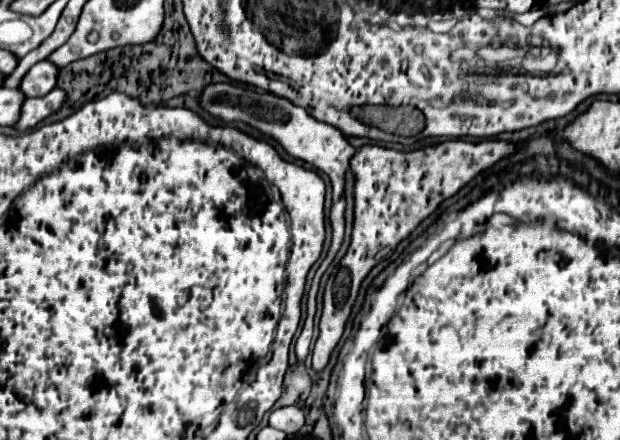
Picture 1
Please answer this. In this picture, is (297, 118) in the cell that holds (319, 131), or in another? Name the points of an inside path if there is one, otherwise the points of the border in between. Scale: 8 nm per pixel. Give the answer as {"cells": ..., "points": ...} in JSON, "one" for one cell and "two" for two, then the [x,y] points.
{"cells":"one","points":[[308,125]]}

